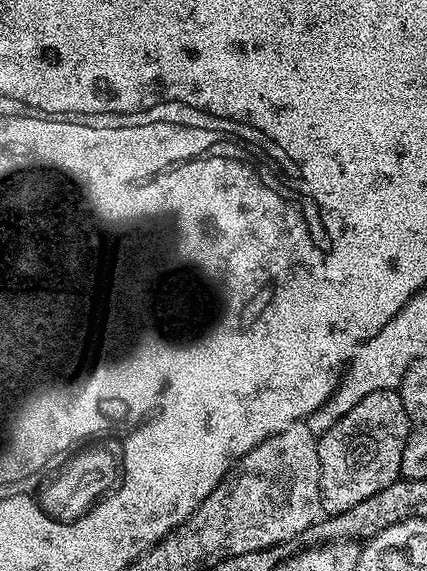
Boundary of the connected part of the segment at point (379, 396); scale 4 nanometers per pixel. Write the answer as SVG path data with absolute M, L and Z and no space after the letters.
M385 390L366 394L348 411L330 430L322 433L316 441L318 446L318 462L320 463L320 511L329 516L337 516L350 506L358 506L358 502L366 502L378 494L378 490L386 490L386 486L401 479L402 450L406 446L406 438L410 431L410 421L402 406L399 391Z

